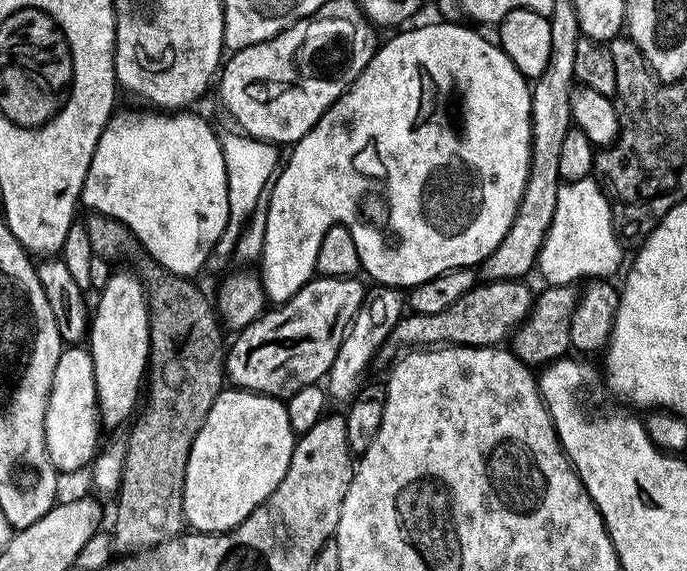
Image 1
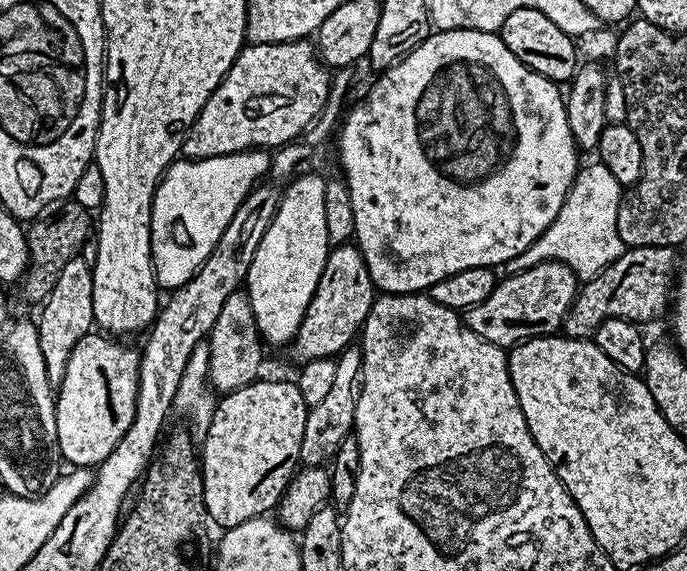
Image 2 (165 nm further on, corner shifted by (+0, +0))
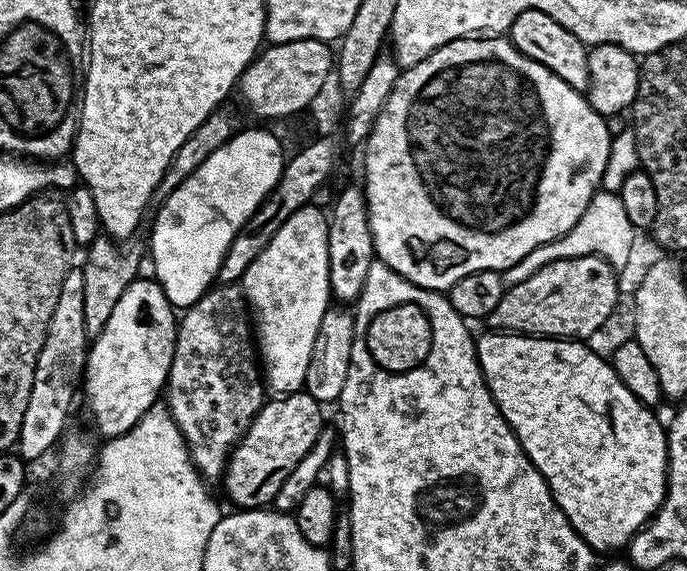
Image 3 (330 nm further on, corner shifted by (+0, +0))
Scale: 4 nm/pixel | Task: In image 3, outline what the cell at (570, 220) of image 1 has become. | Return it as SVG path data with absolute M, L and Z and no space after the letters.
M597 190L586 206L582 218L574 222L574 226L565 236L559 236L554 242L542 245L538 250L526 254L524 260L503 269L504 286L512 288L518 282L530 278L530 274L542 270L542 266L555 260L569 260L575 256L601 256L611 268L623 270L632 260L632 243L635 242L636 236L637 229L633 228L630 218L626 218L626 206L622 206L619 195Z

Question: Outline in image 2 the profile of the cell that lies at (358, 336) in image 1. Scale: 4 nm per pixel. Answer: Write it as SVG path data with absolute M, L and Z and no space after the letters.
M349 346L335 357L334 386L326 393L326 399L311 405L306 418L306 430L302 430L300 464L324 466L332 460L343 440L353 435L356 427L356 395L360 393L360 349Z

